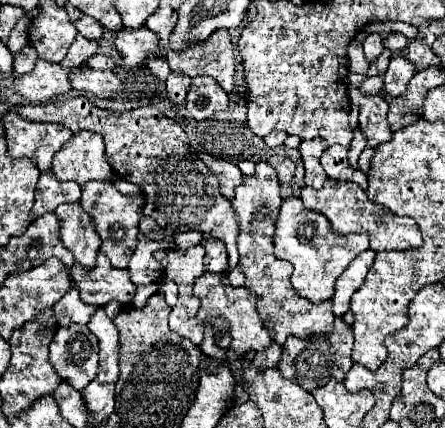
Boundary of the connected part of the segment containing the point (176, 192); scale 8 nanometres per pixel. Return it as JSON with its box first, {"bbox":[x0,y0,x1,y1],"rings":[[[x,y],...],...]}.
{"bbox":[18,96,238,270],"rings":[[[78,96],[48,104],[18,106],[18,114],[32,122],[62,124],[74,134],[78,130],[92,130],[102,134],[106,142],[106,158],[112,166],[112,172],[126,182],[134,182],[146,196],[146,216],[154,218],[160,228],[170,232],[200,230],[212,238],[220,238],[228,248],[230,270],[238,264],[238,224],[232,204],[220,194],[218,178],[190,148],[184,128],[178,122],[166,118],[158,108],[148,106],[128,112],[114,112],[96,108],[84,96]]]}

